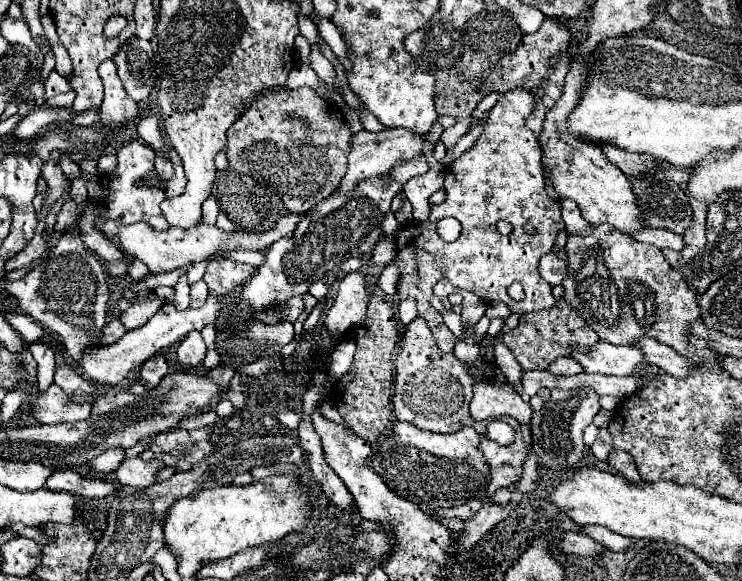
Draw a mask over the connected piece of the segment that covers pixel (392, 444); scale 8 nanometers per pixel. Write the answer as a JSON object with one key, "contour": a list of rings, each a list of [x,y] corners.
{"contour":[[[395,422],[393,432],[371,446],[371,466],[397,496],[419,508],[455,508],[473,498],[485,498],[491,472],[479,444],[481,434],[473,428],[437,434],[419,430],[409,422]]]}

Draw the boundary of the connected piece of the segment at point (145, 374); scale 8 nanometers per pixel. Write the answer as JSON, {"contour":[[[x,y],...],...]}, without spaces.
{"contour":[[[153,356],[153,360],[147,360],[141,370],[139,370],[139,380],[145,384],[145,388],[155,388],[161,378],[165,376],[165,372],[169,370],[169,364],[165,360],[165,356]]]}

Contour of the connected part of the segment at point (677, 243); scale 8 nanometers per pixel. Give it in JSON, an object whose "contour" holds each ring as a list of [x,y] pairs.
{"contour":[[[643,228],[641,232],[637,232],[637,236],[633,236],[635,240],[639,242],[647,242],[647,244],[653,244],[657,248],[671,248],[671,250],[677,250],[681,252],[685,248],[685,240],[683,236],[679,234],[673,234],[665,228]]]}

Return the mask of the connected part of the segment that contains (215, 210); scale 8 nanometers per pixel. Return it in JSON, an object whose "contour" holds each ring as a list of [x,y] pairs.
{"contour":[[[209,196],[207,202],[203,204],[203,224],[207,224],[207,226],[215,226],[215,222],[217,222],[217,214],[219,214],[219,206],[217,206],[215,198]]]}

